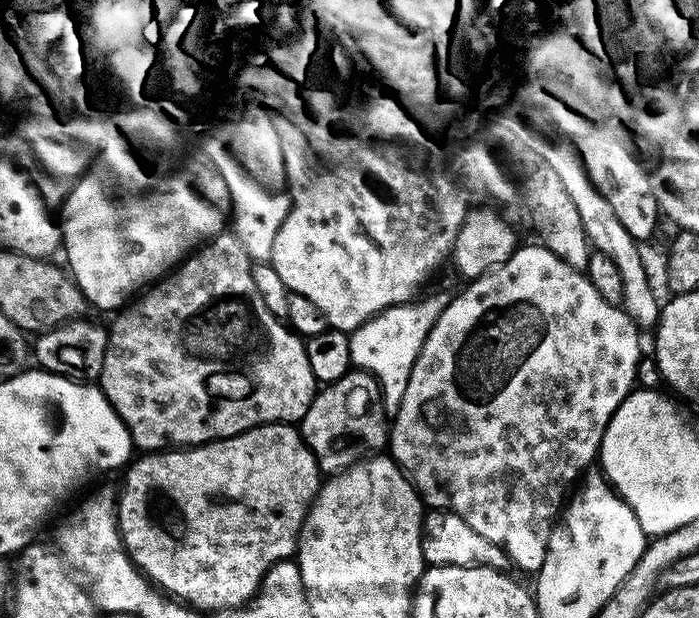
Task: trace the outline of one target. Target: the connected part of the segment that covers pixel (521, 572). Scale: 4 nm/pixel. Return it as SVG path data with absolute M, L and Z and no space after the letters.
M428 518L424 521L424 531L420 533L420 555L429 565L483 570L513 590L524 590L520 588L528 584L528 568L524 565L527 563L521 562L497 540L484 535L480 529L472 528L459 518L451 519L432 520Z

